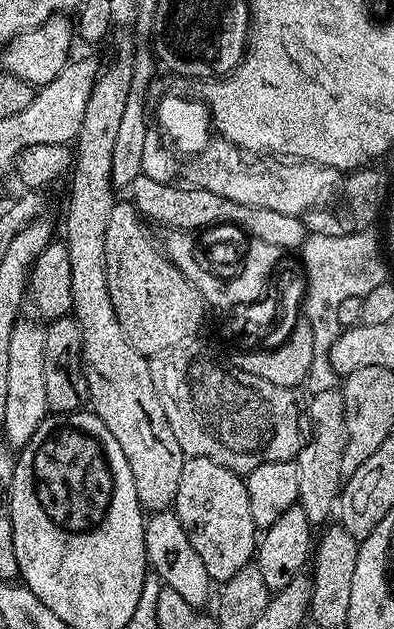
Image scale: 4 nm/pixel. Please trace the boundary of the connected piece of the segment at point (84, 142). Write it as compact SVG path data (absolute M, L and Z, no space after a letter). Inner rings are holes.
M132 32L116 33L111 37L113 62L97 74L75 142L75 164L71 170L73 186L69 189L69 206L65 209L63 240L71 259L71 316L81 328L81 364L85 366L89 384L88 404L92 412L107 423L107 431L115 435L119 447L123 447L142 510L155 514L168 510L176 502L179 475L183 475L183 463L187 458L175 435L171 435L167 415L163 415L163 403L159 403L159 395L155 395L149 357L131 347L123 327L119 327L107 287L107 223L115 204L112 155L131 86L135 48Z

